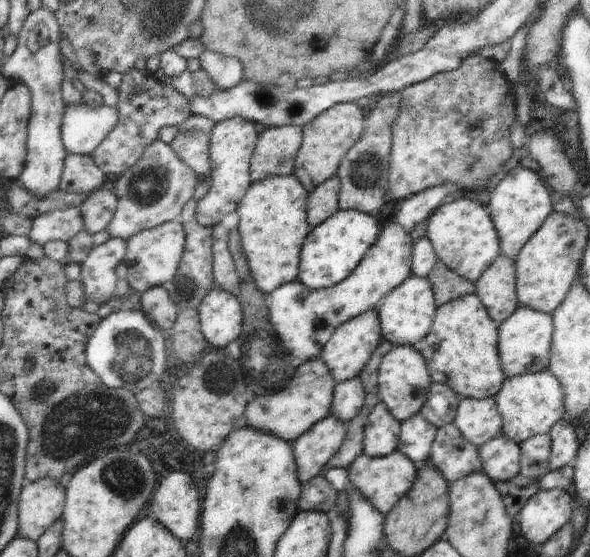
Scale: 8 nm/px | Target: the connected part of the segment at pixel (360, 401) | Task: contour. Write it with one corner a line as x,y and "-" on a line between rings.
355,377
335,387
330,415
336,415
346,425
358,415
364,405
366,389
362,387
360,378

